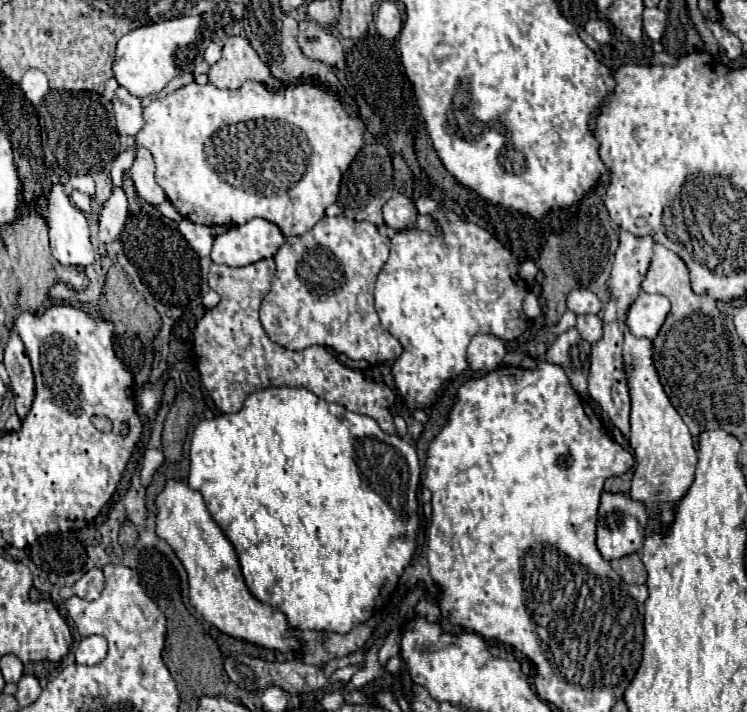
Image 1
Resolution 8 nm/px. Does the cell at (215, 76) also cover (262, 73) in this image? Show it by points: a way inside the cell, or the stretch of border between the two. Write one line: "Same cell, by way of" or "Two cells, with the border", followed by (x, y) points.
Same cell, by way of (238, 74)

